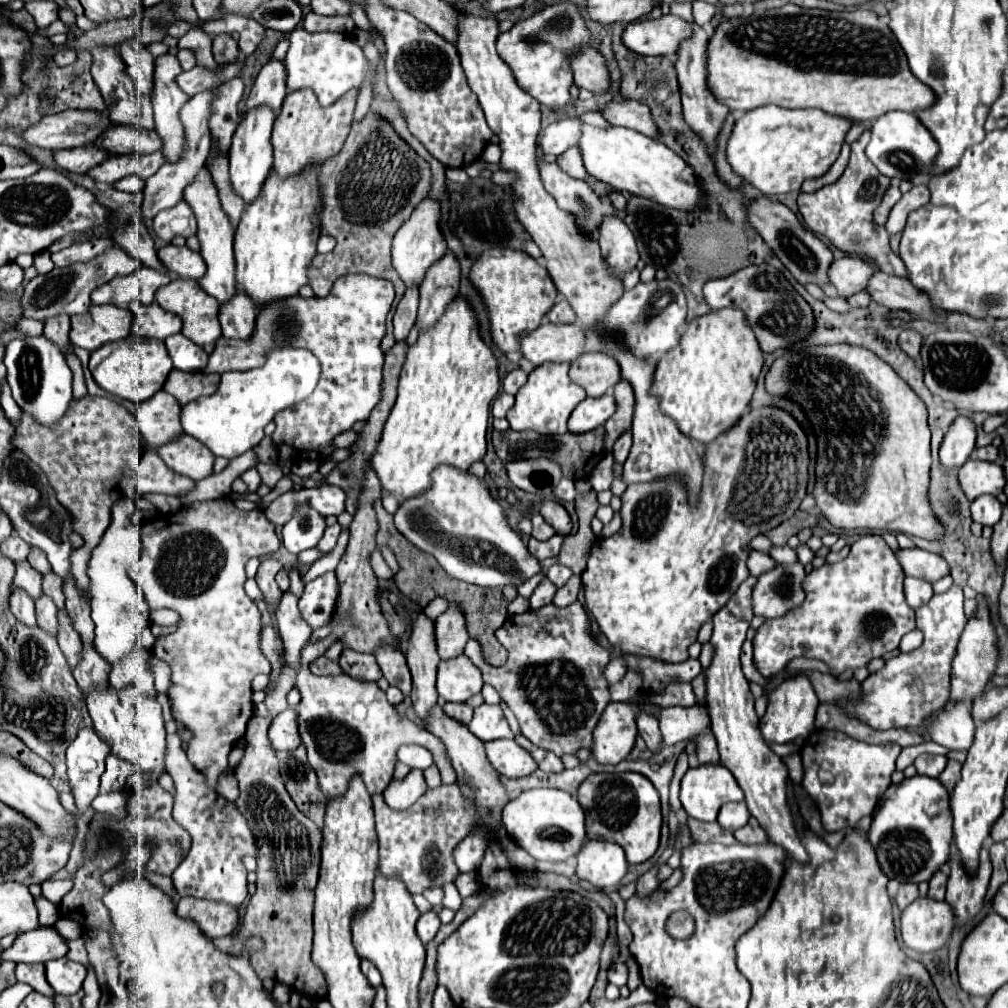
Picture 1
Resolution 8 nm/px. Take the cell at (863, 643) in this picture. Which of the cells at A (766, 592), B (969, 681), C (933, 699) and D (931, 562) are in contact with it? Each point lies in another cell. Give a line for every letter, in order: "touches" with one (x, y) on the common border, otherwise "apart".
A: touches (796, 607)
B: apart
C: touches (915, 619)
D: touches (899, 564)

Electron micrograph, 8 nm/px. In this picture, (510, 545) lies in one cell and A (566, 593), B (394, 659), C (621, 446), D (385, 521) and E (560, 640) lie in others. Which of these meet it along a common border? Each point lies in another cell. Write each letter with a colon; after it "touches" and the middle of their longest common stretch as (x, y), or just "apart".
A: apart
B: apart
C: apart
D: touches (441, 566)
E: apart

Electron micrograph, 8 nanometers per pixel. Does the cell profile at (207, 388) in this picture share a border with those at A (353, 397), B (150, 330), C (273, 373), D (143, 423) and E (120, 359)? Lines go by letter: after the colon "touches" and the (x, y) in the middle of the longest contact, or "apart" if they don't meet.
A: touches (211, 373)
B: apart
C: touches (205, 395)
D: touches (172, 396)
E: touches (166, 378)

